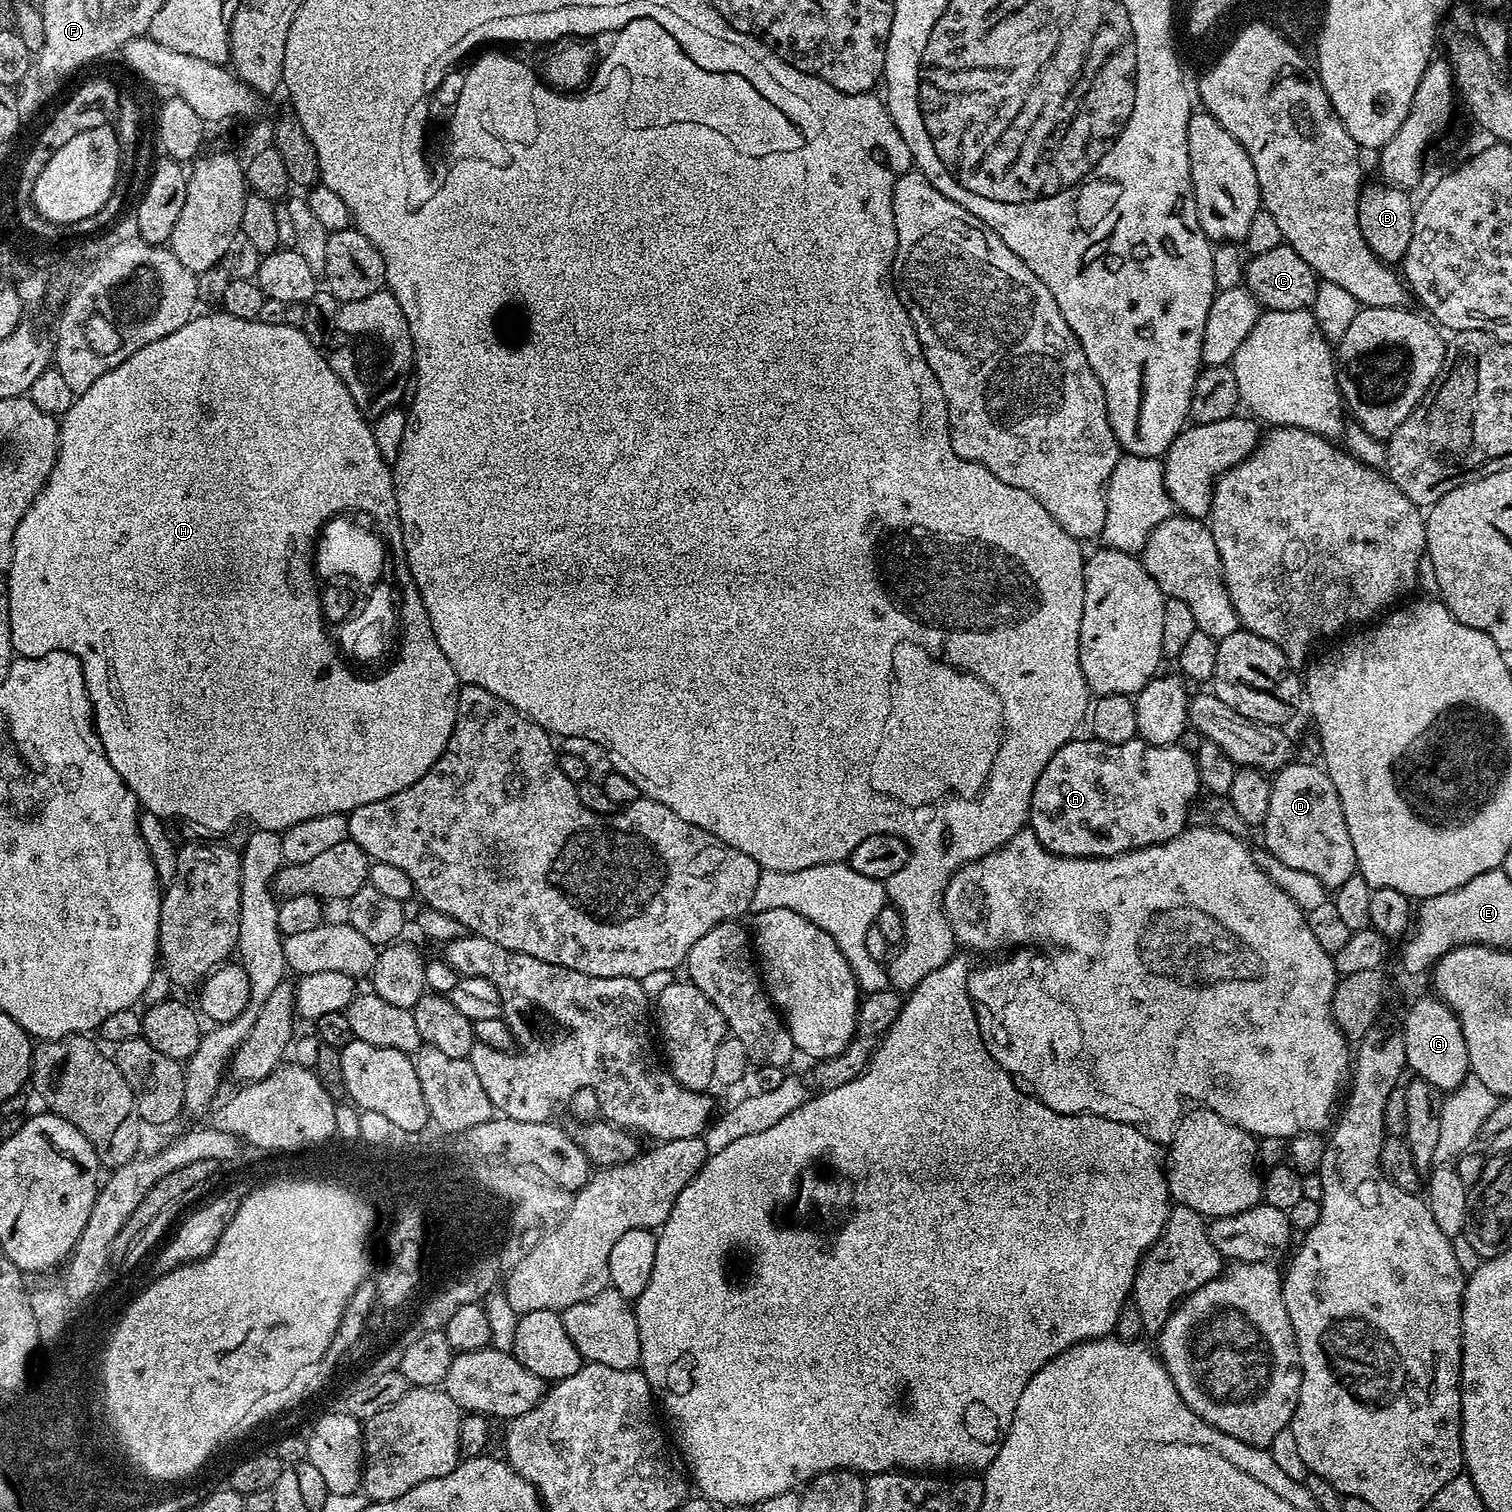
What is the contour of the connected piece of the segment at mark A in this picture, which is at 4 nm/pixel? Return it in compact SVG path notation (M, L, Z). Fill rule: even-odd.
M1092 738L1080 739L1069 740L1058 754L1054 754L1054 758L1050 758L1050 762L1046 762L1046 770L1042 770L1030 798L1030 831L1036 835L1038 842L1042 842L1042 846L1046 846L1046 850L1059 856L1117 856L1135 848L1161 844L1185 831L1188 810L1202 792L1199 768L1191 751L1187 752L1180 744L1154 746L1139 738L1124 745L1107 744ZM1120 772L1124 775L1125 786L1136 791L1136 801L1125 806L1124 816L1120 816L1120 808L1114 801L1100 801L1100 791L1110 791Z

